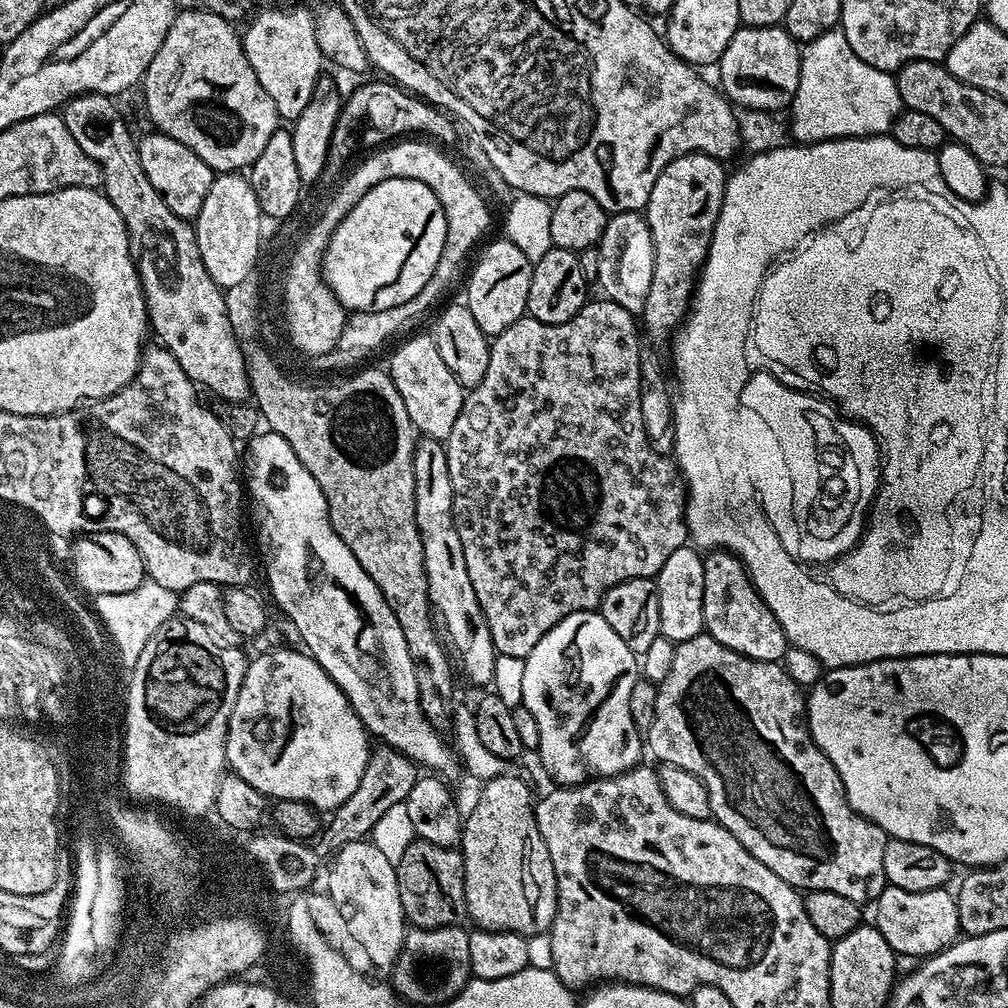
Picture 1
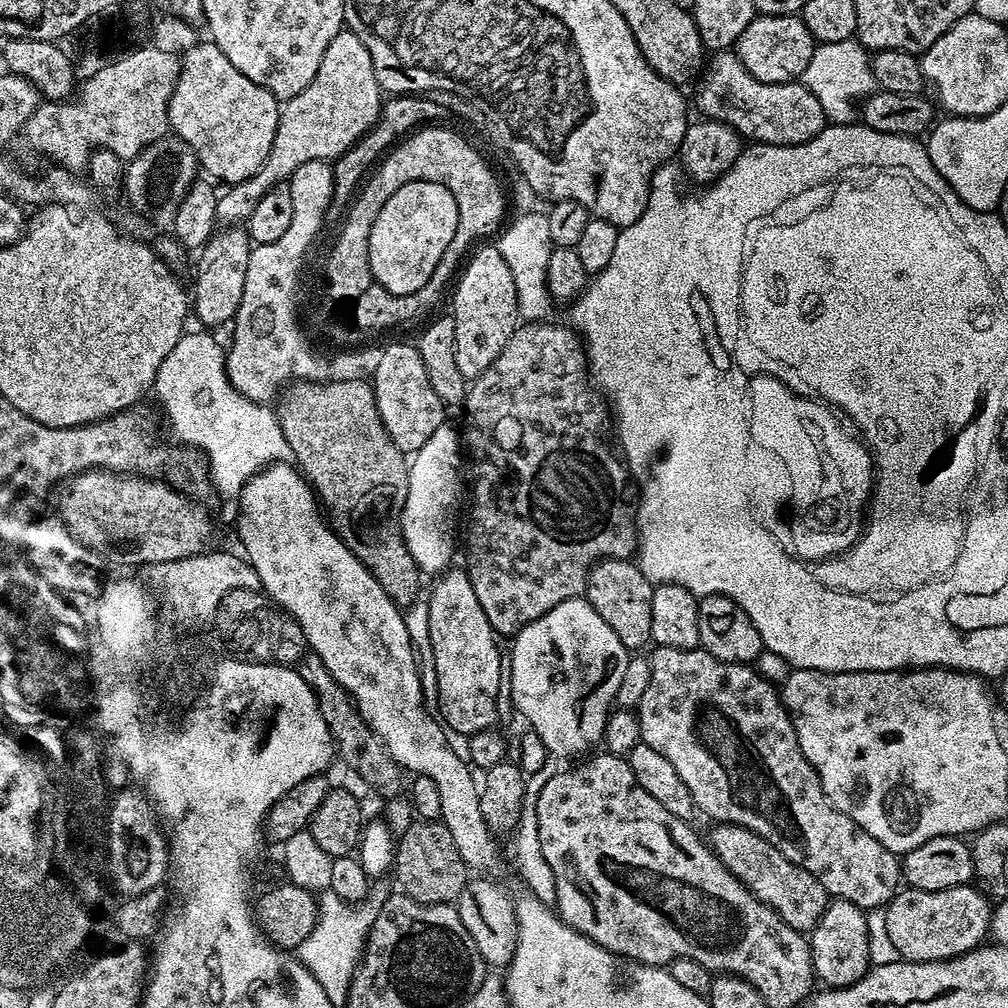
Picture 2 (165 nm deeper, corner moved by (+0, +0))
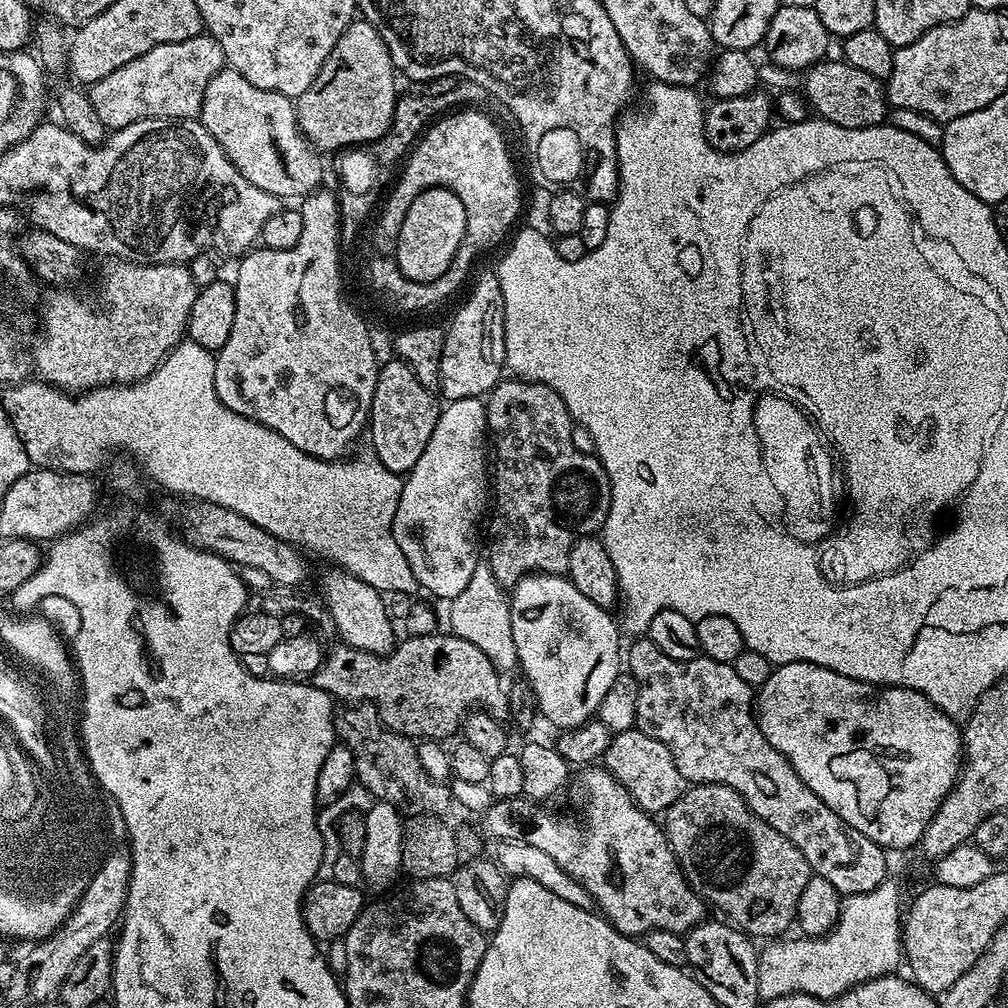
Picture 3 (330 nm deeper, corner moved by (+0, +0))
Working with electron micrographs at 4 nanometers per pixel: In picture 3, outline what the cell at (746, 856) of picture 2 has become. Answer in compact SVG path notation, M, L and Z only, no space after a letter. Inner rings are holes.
M693 784L663 813L662 827L670 850L686 878L686 882L704 901L717 908L721 917L727 918L736 928L752 938L780 938L788 927L793 927L798 910L798 898L806 890L806 882L812 875L812 867L806 862L802 850L794 846L778 830L774 830L762 818L752 814L746 802L730 786L725 784Z

